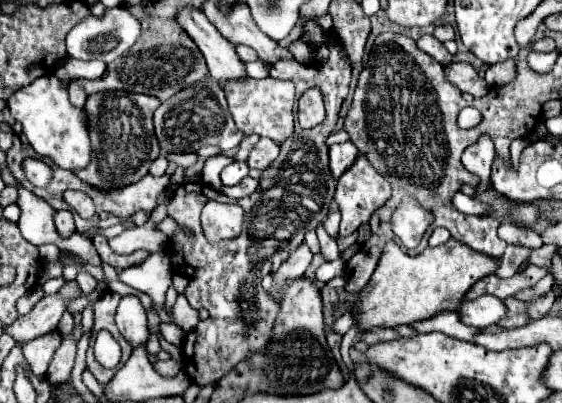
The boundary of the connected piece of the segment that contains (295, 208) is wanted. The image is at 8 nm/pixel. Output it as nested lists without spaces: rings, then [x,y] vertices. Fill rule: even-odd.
[[[334,29],[328,31],[328,49],[330,57],[316,67],[300,69],[298,61],[294,59],[280,60],[270,67],[271,77],[294,81],[296,97],[300,97],[308,87],[318,85],[326,101],[326,121],[322,121],[314,129],[302,129],[296,121],[294,133],[280,145],[278,159],[262,171],[258,189],[252,195],[238,199],[240,207],[244,209],[244,225],[236,239],[216,245],[204,237],[200,227],[200,211],[208,203],[208,197],[204,195],[204,191],[200,191],[200,185],[180,185],[172,201],[168,203],[168,213],[178,223],[178,229],[172,235],[170,243],[176,253],[182,253],[182,263],[190,267],[186,269],[186,273],[192,273],[184,295],[194,309],[206,307],[210,311],[210,317],[206,321],[200,321],[194,329],[196,335],[192,355],[190,347],[182,349],[184,371],[200,387],[218,381],[222,373],[226,375],[232,367],[246,359],[250,351],[266,349],[266,345],[270,343],[274,319],[278,315],[278,305],[262,289],[260,281],[263,276],[276,271],[288,259],[292,247],[300,247],[304,243],[304,233],[316,229],[320,223],[324,223],[328,215],[336,191],[336,179],[330,175],[326,139],[334,131],[342,101],[348,95],[352,75],[350,59],[342,55],[342,47],[338,47],[338,35],[334,35]],[[304,197],[316,201],[320,209],[302,209]],[[184,225],[194,231],[194,241],[184,235]]]

